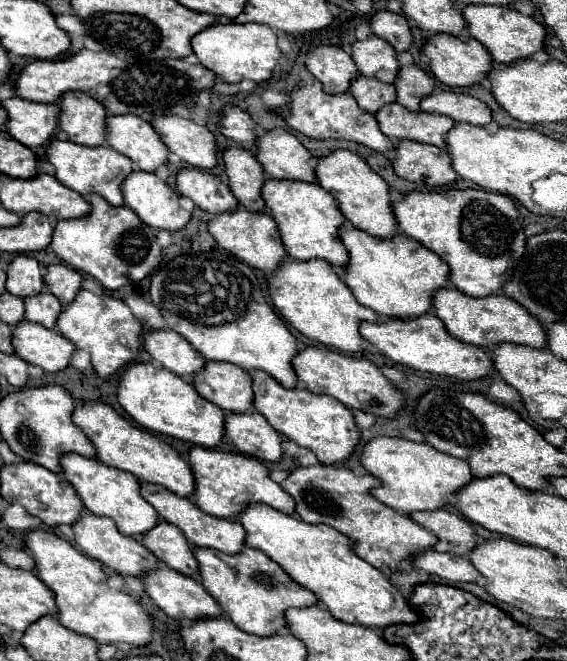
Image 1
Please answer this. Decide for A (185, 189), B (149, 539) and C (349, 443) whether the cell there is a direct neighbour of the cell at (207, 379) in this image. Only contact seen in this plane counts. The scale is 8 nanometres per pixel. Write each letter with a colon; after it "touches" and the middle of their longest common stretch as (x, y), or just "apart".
A: apart
B: apart
C: touches (252, 390)

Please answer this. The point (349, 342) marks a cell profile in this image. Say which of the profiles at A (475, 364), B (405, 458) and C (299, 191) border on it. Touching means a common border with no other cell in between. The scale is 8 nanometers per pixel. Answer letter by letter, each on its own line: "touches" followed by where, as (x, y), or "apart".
A: touches (359, 328)
B: apart
C: touches (313, 260)

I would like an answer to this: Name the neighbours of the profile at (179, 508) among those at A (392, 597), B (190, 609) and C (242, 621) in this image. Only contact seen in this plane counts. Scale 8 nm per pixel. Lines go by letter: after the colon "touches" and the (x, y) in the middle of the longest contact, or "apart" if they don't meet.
A: touches (245, 530)
B: apart
C: touches (219, 550)

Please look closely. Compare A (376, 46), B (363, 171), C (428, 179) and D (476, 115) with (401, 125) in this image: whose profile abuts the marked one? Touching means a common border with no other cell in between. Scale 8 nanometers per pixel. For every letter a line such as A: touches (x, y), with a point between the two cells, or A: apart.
A: apart
B: apart
C: touches (422, 143)
D: touches (440, 114)

